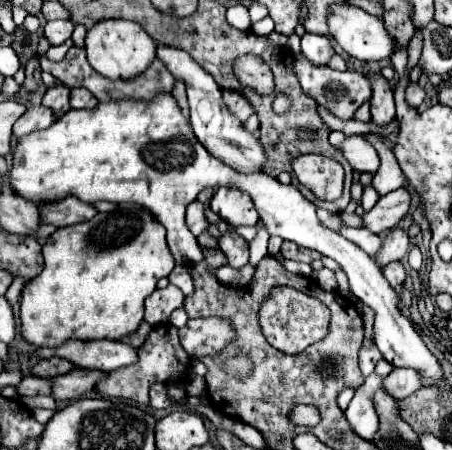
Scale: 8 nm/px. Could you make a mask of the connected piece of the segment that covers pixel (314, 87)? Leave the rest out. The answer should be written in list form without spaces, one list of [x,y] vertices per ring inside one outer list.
[[[297,55],[295,59],[295,73],[299,77],[301,89],[313,97],[319,105],[323,105],[325,109],[329,109],[333,115],[341,117],[341,119],[351,119],[353,113],[371,97],[371,85],[369,79],[361,73],[351,73],[351,71],[333,71],[329,67],[315,67],[313,63],[307,63],[307,59],[303,59],[303,55]]]

